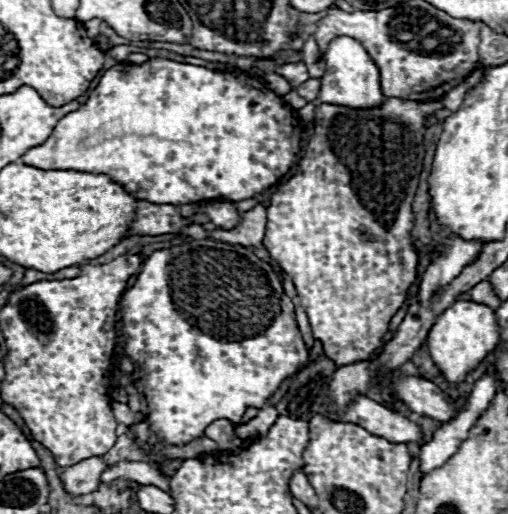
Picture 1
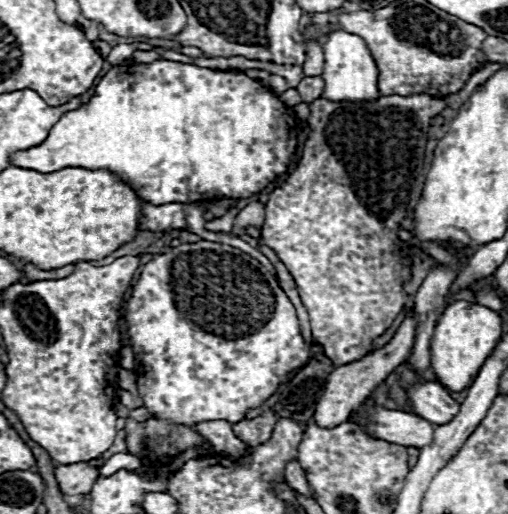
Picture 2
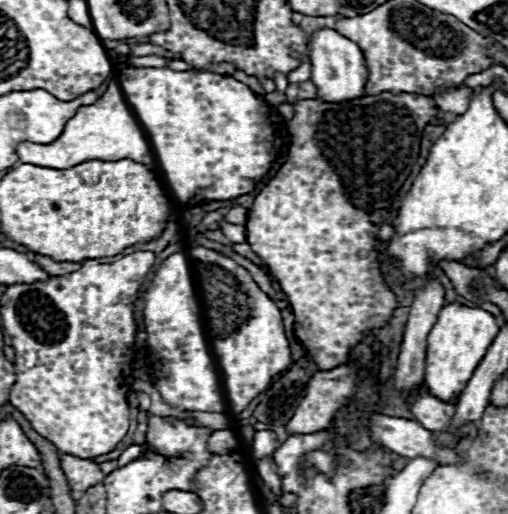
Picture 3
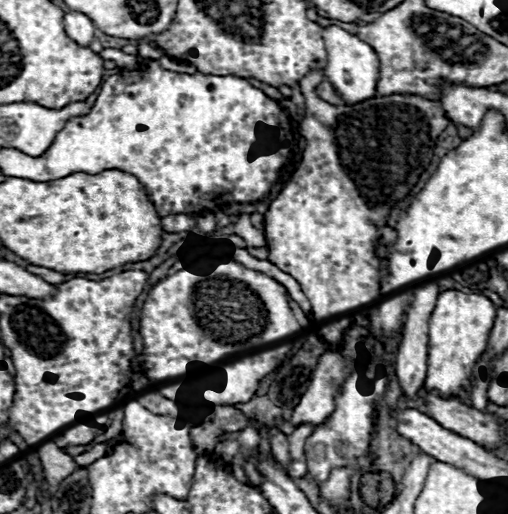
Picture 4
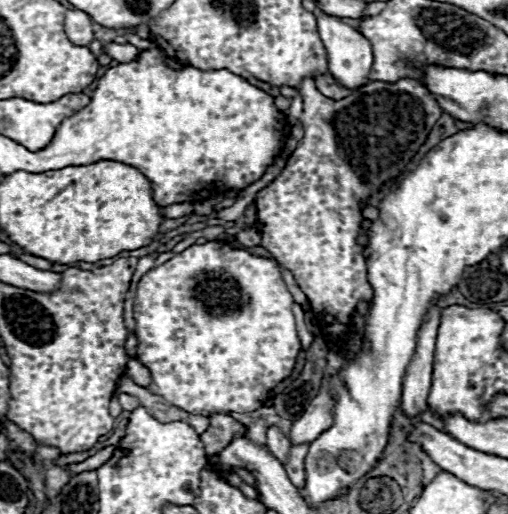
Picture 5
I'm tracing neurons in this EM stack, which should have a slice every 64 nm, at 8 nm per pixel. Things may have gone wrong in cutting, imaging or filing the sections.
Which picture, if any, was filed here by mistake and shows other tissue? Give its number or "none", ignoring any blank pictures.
none

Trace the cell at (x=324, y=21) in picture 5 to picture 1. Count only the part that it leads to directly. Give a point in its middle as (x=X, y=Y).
(x=352, y=80)

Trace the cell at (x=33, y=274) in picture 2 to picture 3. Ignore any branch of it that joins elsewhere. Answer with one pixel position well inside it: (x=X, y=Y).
(x=56, y=269)

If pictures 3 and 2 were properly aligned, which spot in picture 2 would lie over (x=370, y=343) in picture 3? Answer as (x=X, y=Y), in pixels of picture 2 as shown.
(x=380, y=340)

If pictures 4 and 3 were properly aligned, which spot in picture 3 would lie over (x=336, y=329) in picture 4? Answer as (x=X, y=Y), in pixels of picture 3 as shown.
(x=330, y=346)

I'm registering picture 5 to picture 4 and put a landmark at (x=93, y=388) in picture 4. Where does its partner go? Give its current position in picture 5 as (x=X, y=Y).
(x=86, y=375)

